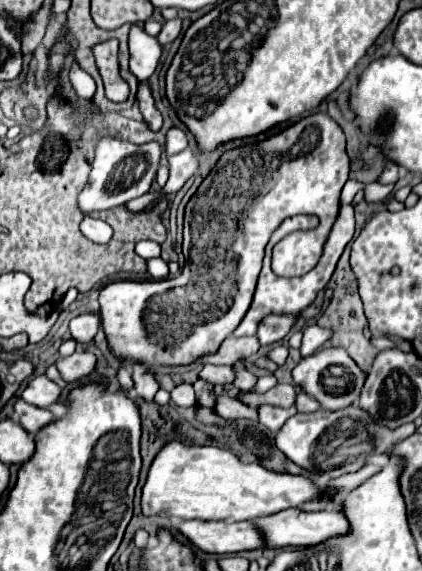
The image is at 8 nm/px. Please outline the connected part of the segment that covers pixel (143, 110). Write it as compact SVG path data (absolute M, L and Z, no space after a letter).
M142 82L142 84L140 84L136 98L138 98L140 114L142 114L144 122L150 126L151 130L160 130L163 125L163 119L162 116L160 116L160 112L156 110L156 106L154 106L154 98L152 98L150 88L148 88L148 84L146 84L146 82Z

